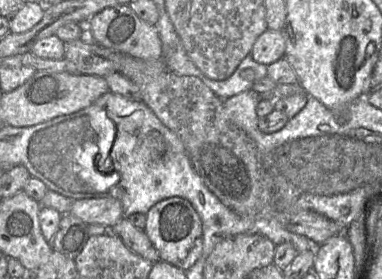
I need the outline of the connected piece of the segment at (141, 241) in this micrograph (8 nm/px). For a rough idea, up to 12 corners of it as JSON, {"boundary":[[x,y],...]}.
{"boundary":[[123,217],[108,230],[138,256],[160,260],[144,230]]}

